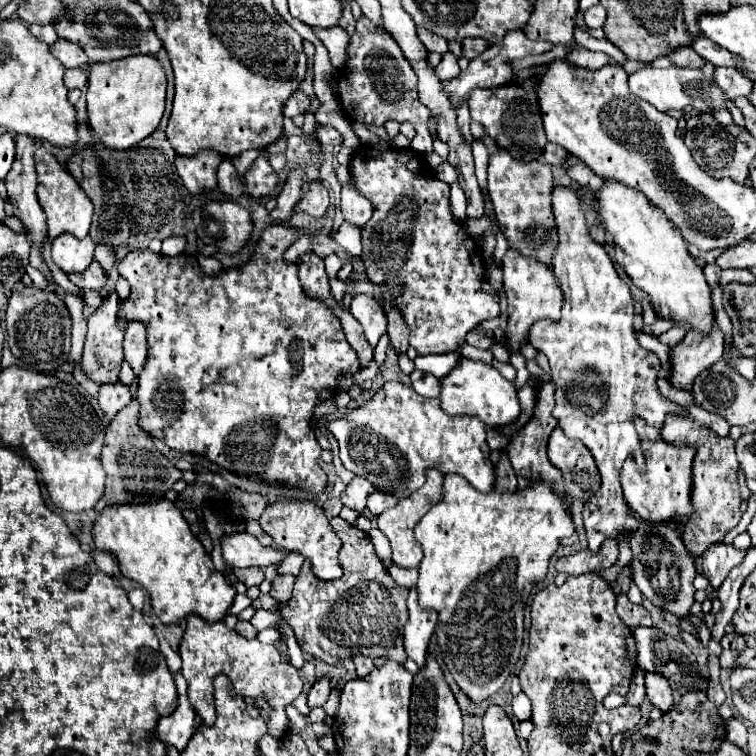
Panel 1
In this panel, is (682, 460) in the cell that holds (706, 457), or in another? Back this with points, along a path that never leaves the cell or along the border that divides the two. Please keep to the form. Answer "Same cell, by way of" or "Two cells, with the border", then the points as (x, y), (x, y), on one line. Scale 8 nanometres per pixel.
Two cells, with the border (660, 428), (662, 438), (668, 444), (674, 446), (693, 446), (694, 450), (696, 450), (692, 466), (692, 504), (694, 514)

